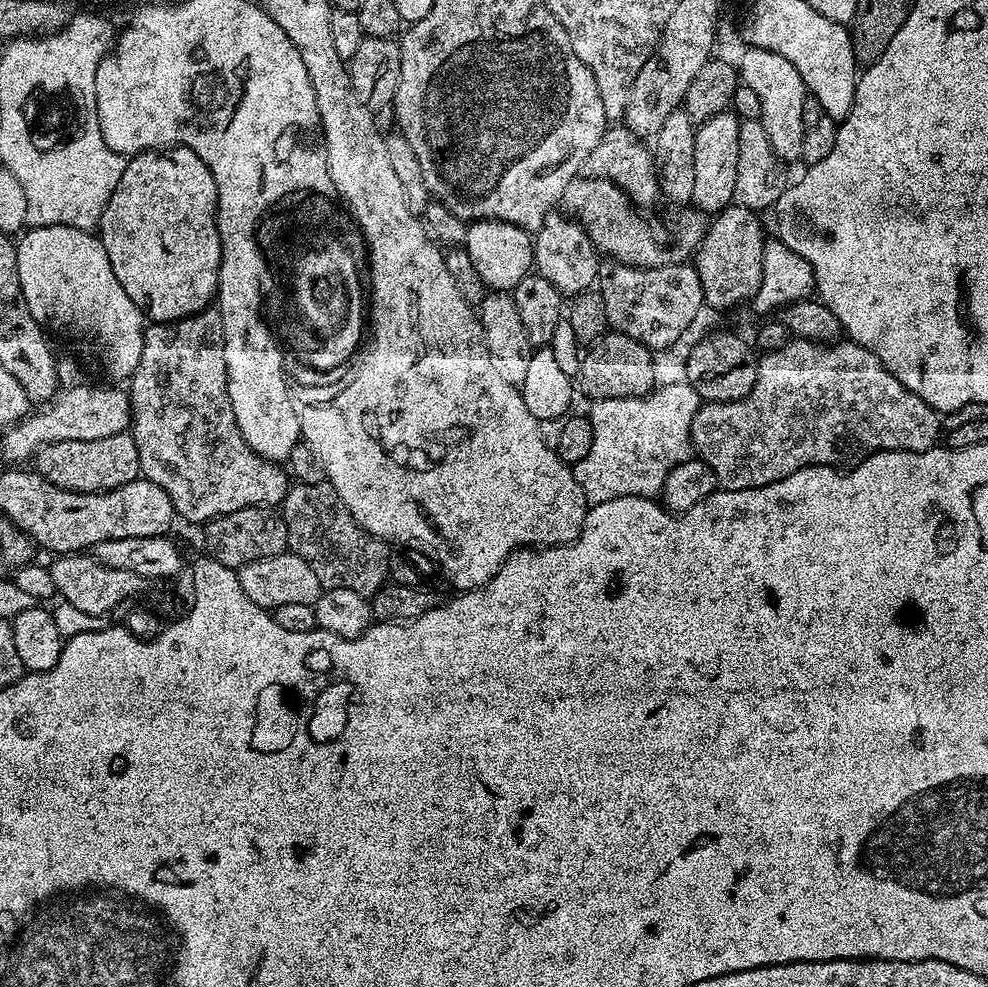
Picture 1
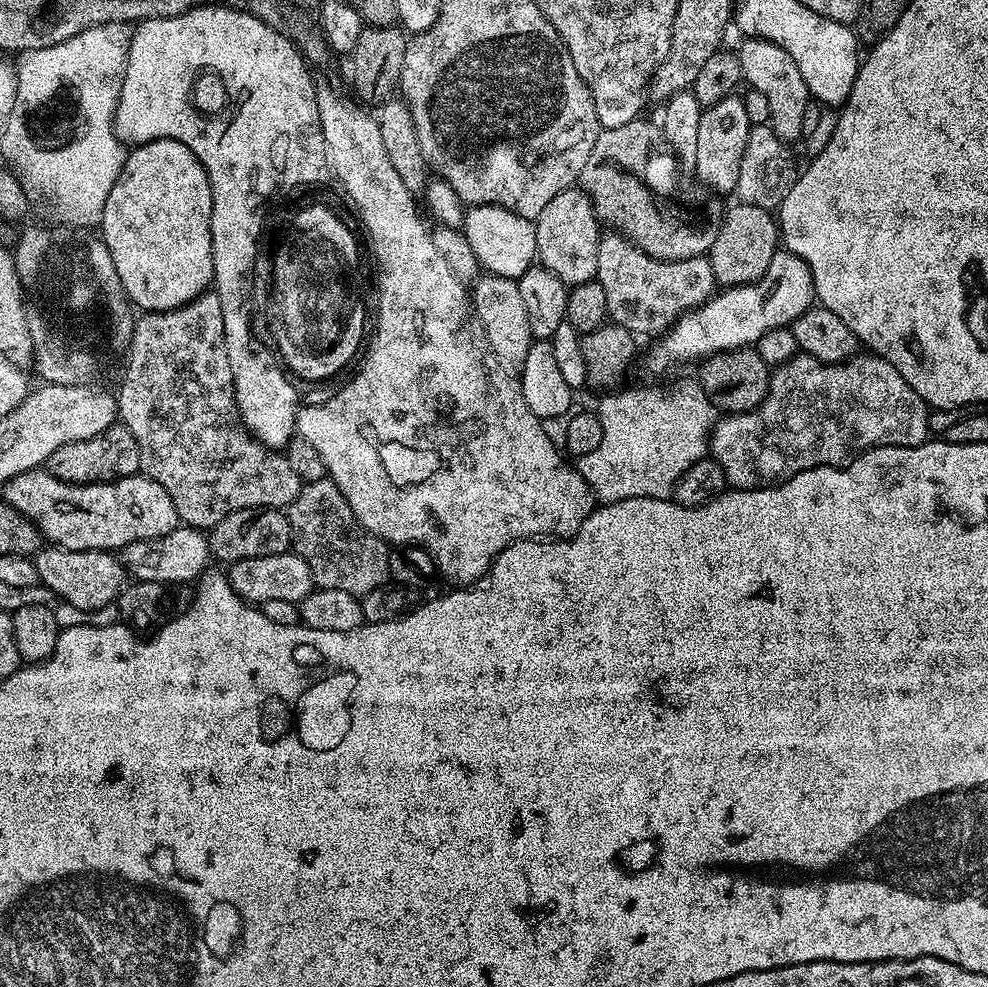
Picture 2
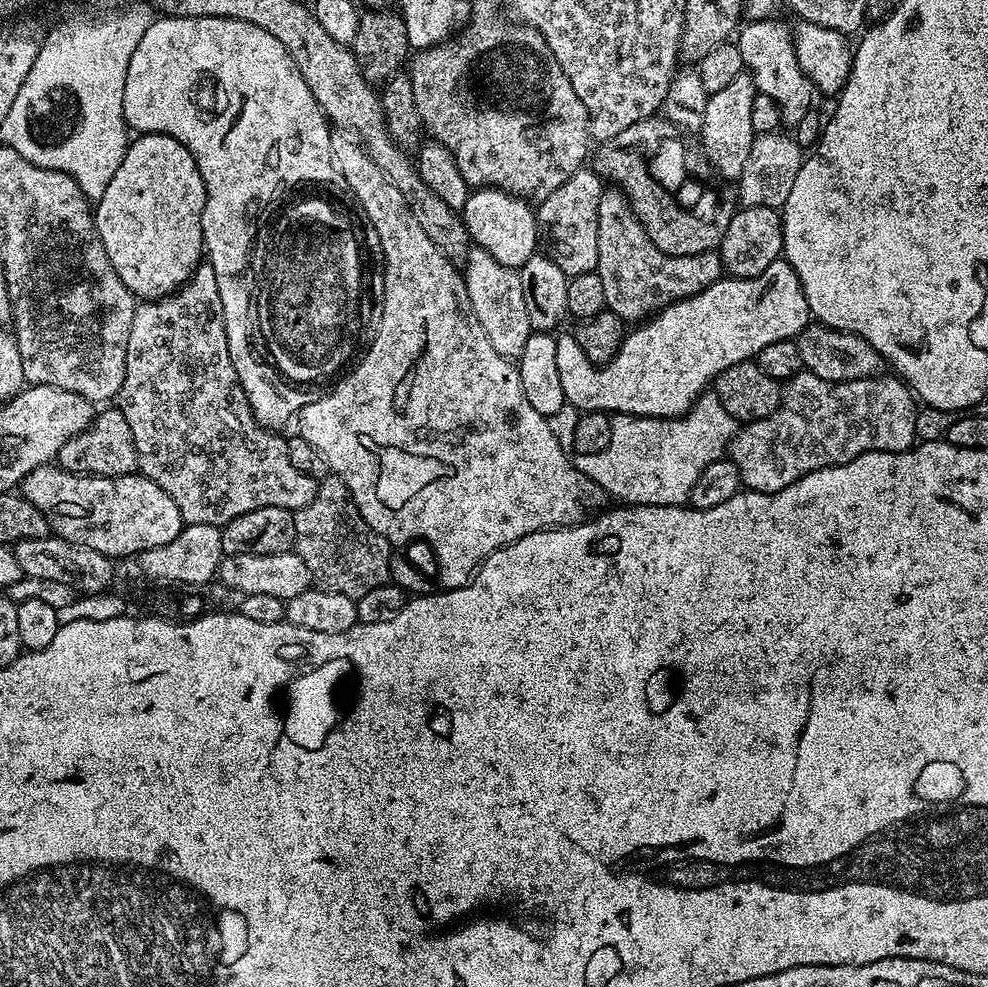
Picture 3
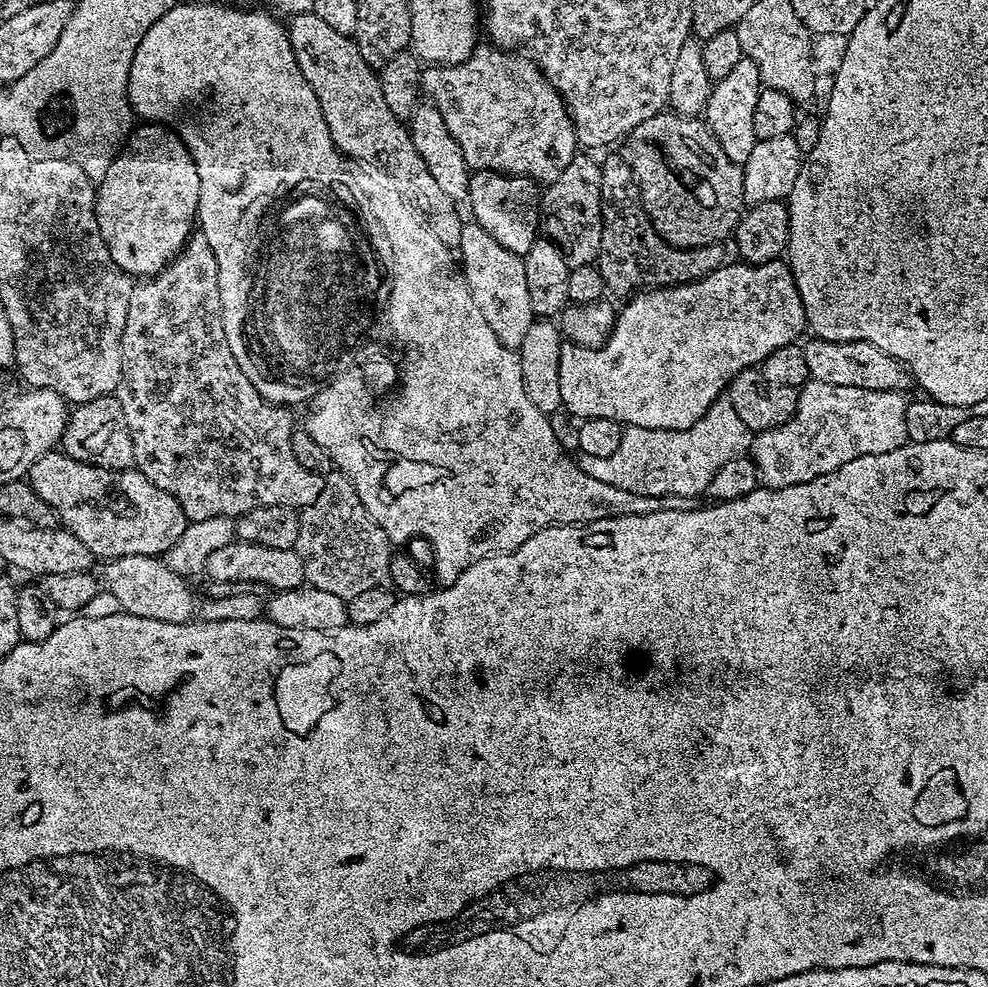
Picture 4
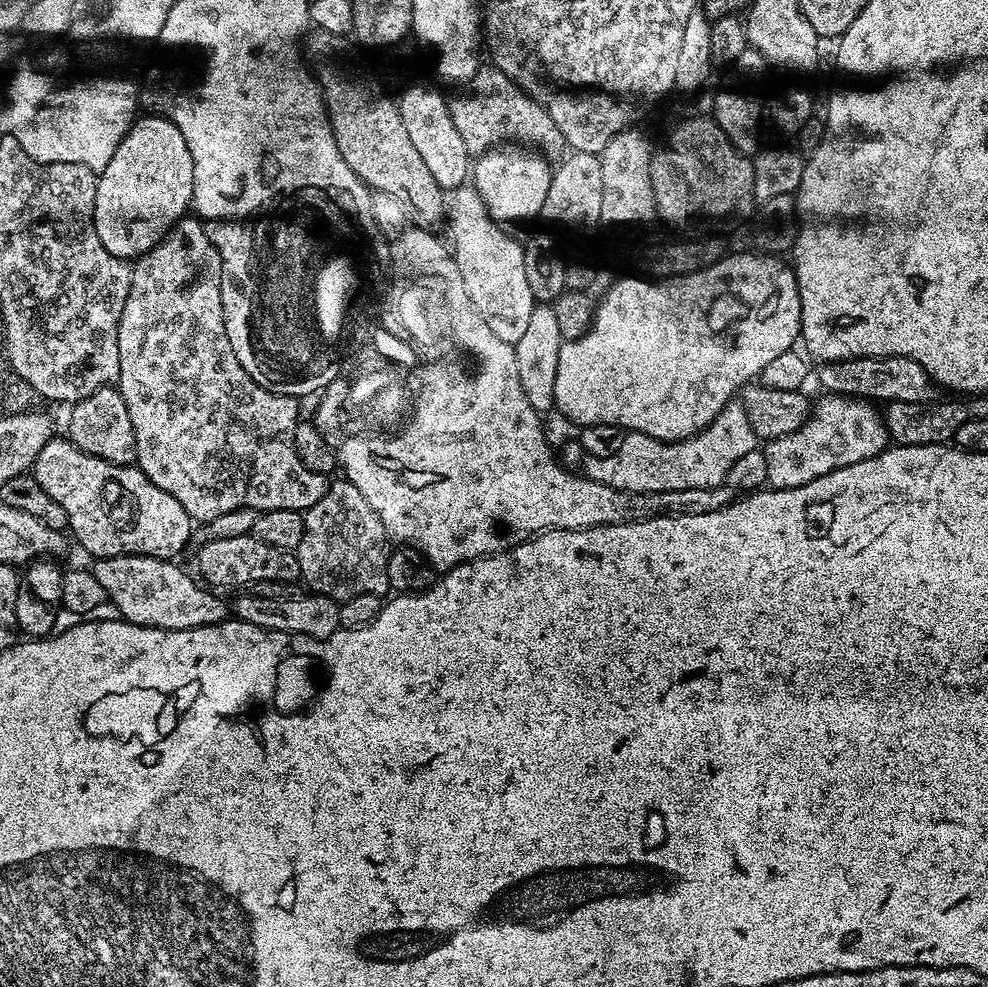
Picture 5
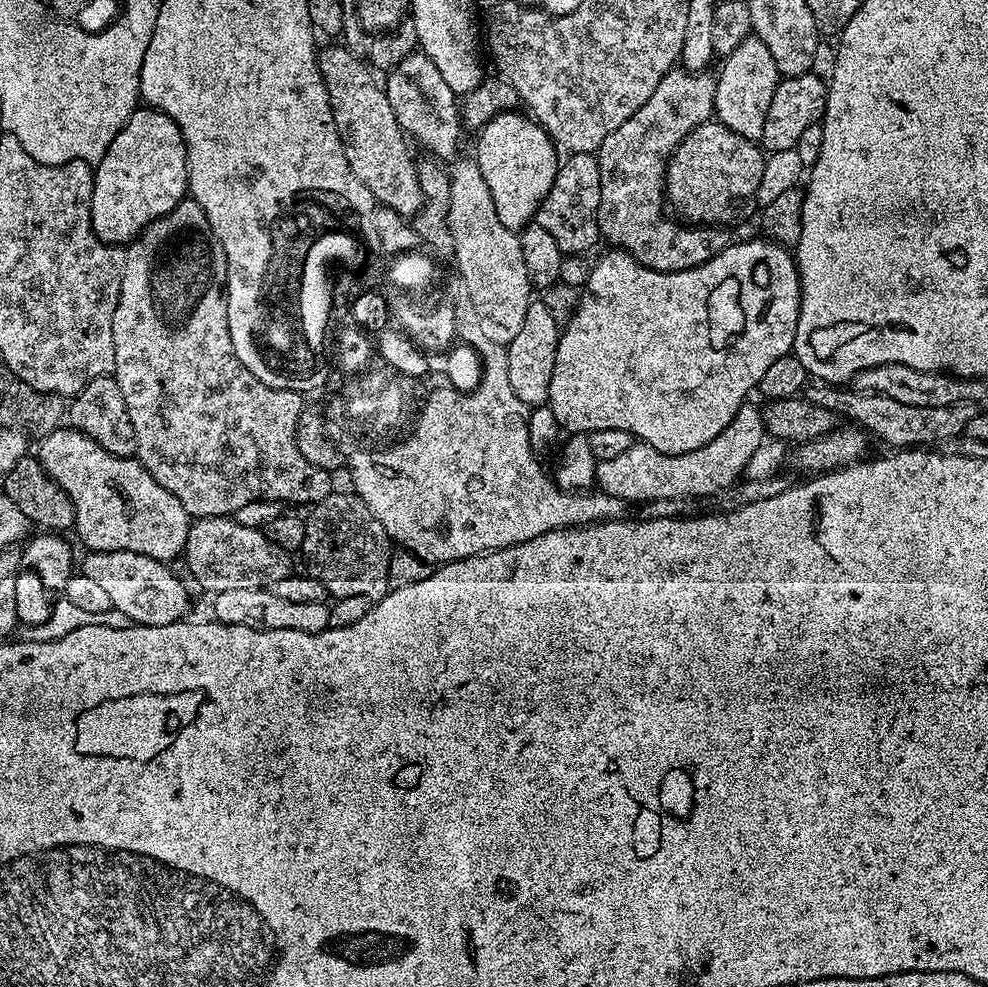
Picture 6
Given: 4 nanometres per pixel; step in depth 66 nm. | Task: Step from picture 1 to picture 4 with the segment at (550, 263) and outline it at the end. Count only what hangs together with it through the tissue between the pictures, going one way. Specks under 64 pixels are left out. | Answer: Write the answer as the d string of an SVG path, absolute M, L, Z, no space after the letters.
M577 154L558 174L553 184L543 189L540 197L540 227L543 235L558 246L562 258L569 268L596 264L602 242L602 174L600 164L592 161L588 154Z

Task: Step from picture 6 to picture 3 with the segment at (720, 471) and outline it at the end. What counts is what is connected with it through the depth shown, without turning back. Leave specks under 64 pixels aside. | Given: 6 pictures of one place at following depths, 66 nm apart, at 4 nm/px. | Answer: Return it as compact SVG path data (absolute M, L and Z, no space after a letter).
M705 391L693 404L692 408L682 416L661 418L659 416L612 416L610 426L610 442L606 450L598 450L598 454L582 454L576 456L574 463L590 482L602 486L602 490L613 501L621 505L649 504L650 506L684 506L688 504L690 490L698 480L698 475L711 462L721 459L738 431L738 422L721 404L715 391Z

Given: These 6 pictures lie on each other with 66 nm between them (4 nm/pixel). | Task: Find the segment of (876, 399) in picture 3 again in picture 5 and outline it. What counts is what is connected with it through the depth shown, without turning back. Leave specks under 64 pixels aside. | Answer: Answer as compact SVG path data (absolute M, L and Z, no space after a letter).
M824 394L821 397L817 404L815 401L811 405L807 422L794 430L794 434L779 436L763 445L768 484L773 489L797 488L806 482L814 482L814 478L822 478L822 474L874 458L889 447L888 427L875 403L859 396Z

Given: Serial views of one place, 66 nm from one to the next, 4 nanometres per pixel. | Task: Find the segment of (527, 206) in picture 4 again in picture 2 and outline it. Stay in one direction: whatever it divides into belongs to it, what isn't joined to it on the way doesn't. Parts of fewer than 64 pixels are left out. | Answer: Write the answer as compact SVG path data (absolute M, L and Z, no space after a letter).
M477 204L464 214L462 229L474 258L478 258L485 273L519 281L526 270L533 267L536 255L536 226L533 221L522 218L497 204Z

